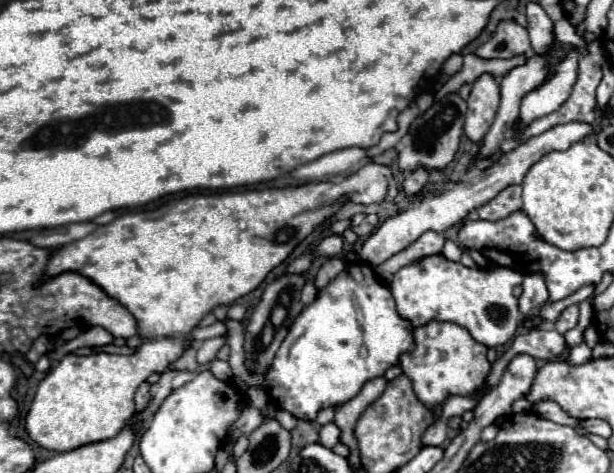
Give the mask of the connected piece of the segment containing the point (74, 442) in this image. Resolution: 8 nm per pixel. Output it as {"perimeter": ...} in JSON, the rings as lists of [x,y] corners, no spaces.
{"perimeter":[[[186,338],[153,339],[132,356],[92,354],[64,356],[40,382],[26,416],[26,430],[34,442],[46,450],[66,452],[78,446],[114,438],[134,414],[136,388],[152,374],[165,372],[182,350],[190,346]]]}

